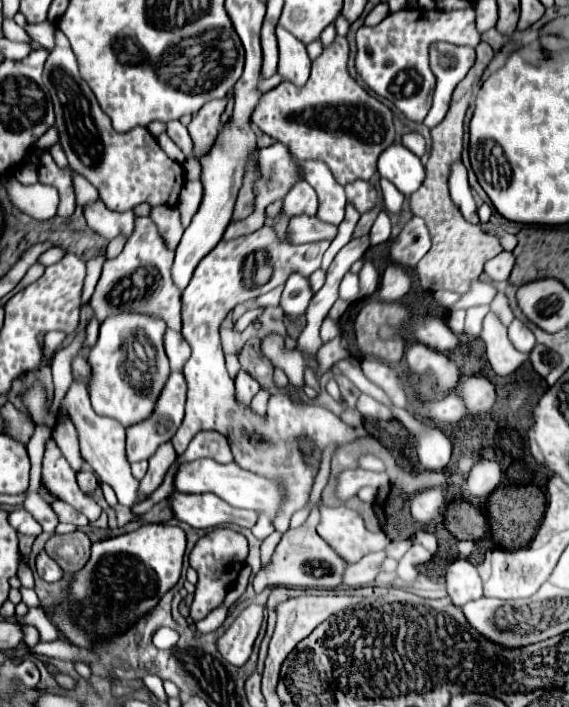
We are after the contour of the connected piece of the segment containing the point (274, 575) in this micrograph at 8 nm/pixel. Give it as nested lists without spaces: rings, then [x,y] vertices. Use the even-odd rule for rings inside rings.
[[[316,508],[310,512],[308,520],[300,528],[288,530],[282,536],[280,544],[276,546],[276,552],[272,554],[270,564],[264,566],[252,580],[256,592],[262,592],[264,588],[274,588],[274,586],[324,588],[324,590],[334,590],[334,588],[344,586],[342,578],[344,578],[344,572],[346,572],[348,564],[330,544],[326,544],[324,538],[320,538],[320,534],[316,532],[314,514],[318,514]]]

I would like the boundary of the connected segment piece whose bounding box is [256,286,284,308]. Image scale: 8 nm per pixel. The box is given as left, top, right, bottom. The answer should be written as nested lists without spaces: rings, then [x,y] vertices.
[[[276,286],[276,288],[272,288],[270,292],[266,292],[266,294],[258,296],[258,298],[256,298],[256,304],[258,304],[258,306],[262,306],[262,308],[278,306],[278,302],[280,302],[280,294],[282,294],[282,288],[284,288],[284,286]]]

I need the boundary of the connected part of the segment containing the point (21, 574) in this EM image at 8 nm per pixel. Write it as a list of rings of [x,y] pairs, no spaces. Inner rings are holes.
[[[20,553],[20,564],[18,567],[17,576],[19,577],[23,587],[31,588],[31,589],[34,588],[35,581],[34,581],[32,571],[23,562],[23,555],[21,553]]]

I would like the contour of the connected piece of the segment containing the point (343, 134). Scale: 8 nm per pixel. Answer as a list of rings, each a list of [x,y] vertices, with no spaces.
[[[342,36],[324,48],[314,60],[312,74],[304,86],[282,82],[262,94],[252,122],[270,138],[284,144],[296,158],[322,158],[338,184],[370,180],[376,174],[378,156],[394,144],[396,130],[392,110],[370,96],[346,70],[348,42]]]

